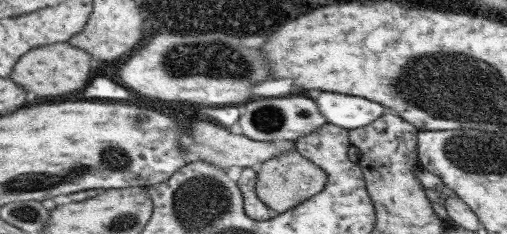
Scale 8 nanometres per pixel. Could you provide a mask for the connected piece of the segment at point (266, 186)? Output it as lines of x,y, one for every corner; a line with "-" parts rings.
292,147
267,161
260,163
256,173
254,192
261,203
264,203
273,214
287,211
291,206
296,206
303,200
318,194
326,184
325,172
319,166
305,159

